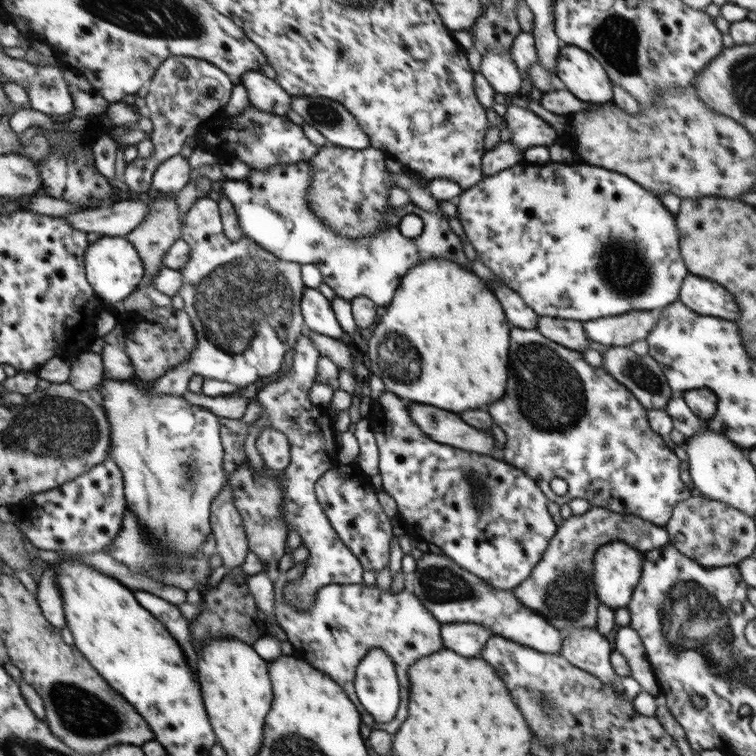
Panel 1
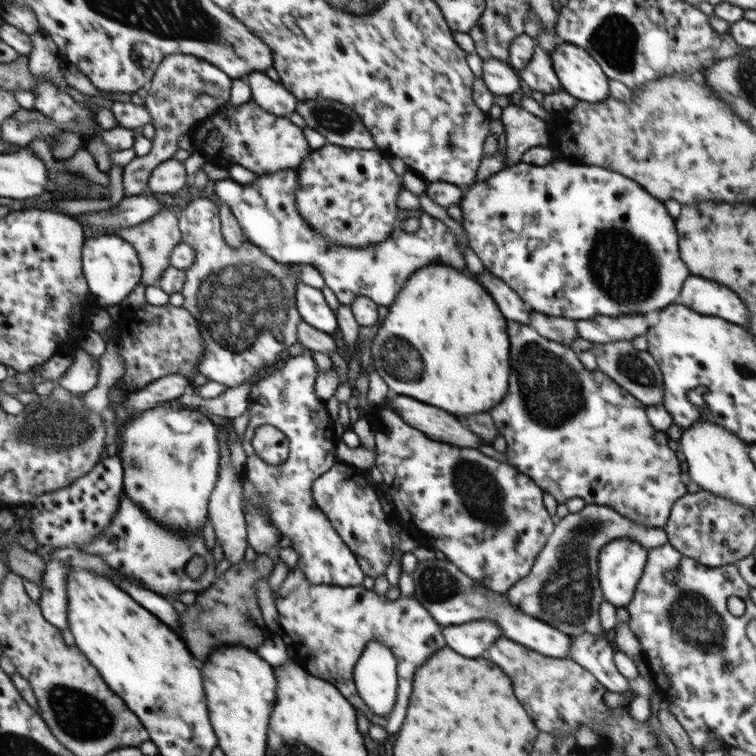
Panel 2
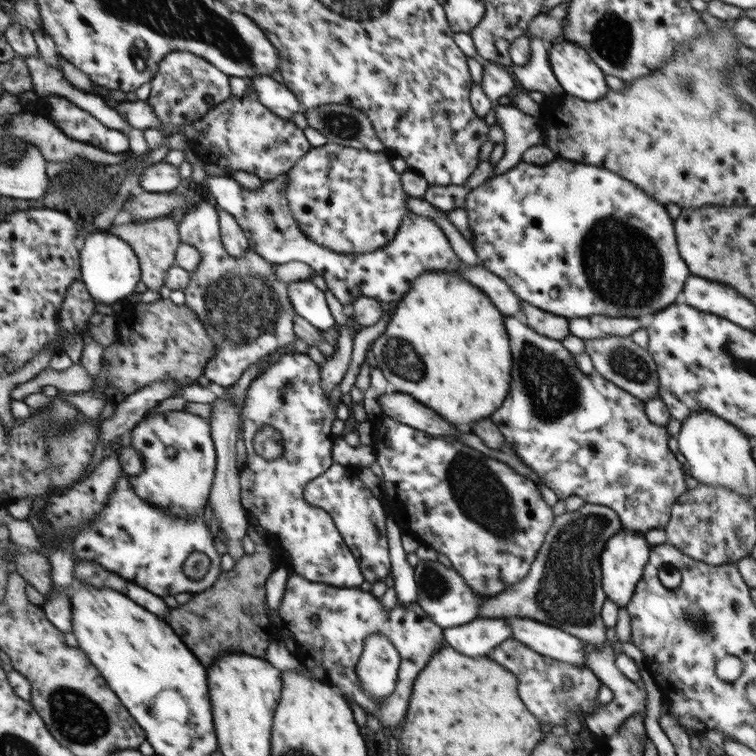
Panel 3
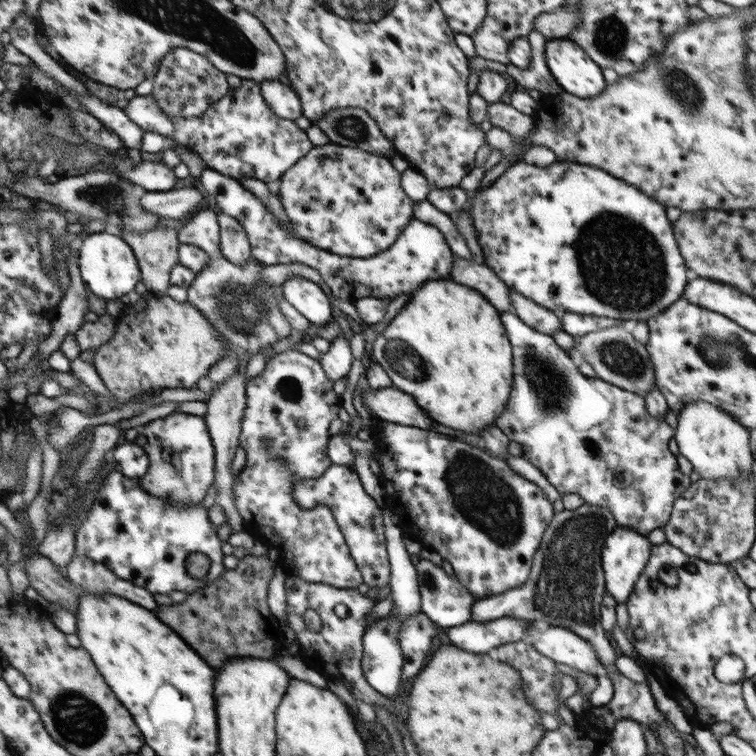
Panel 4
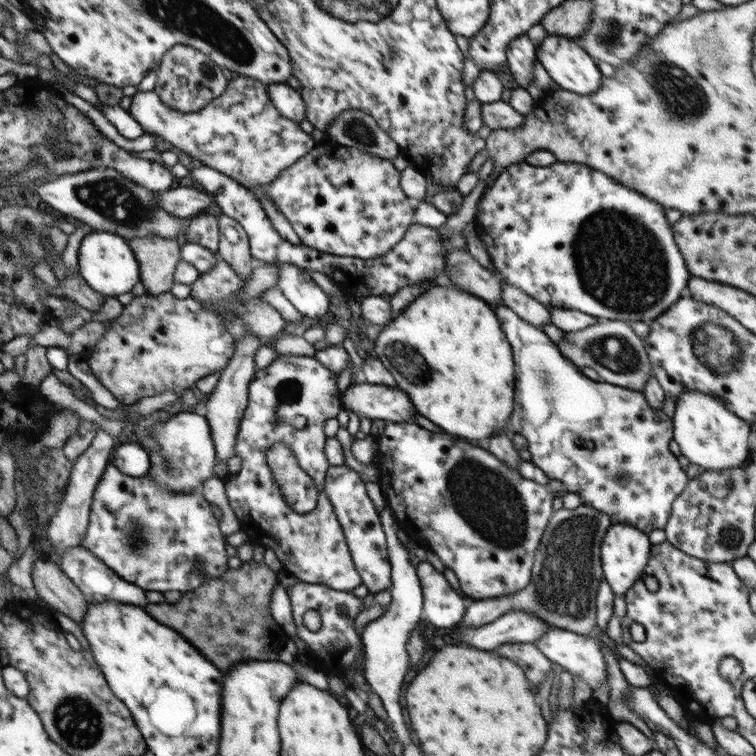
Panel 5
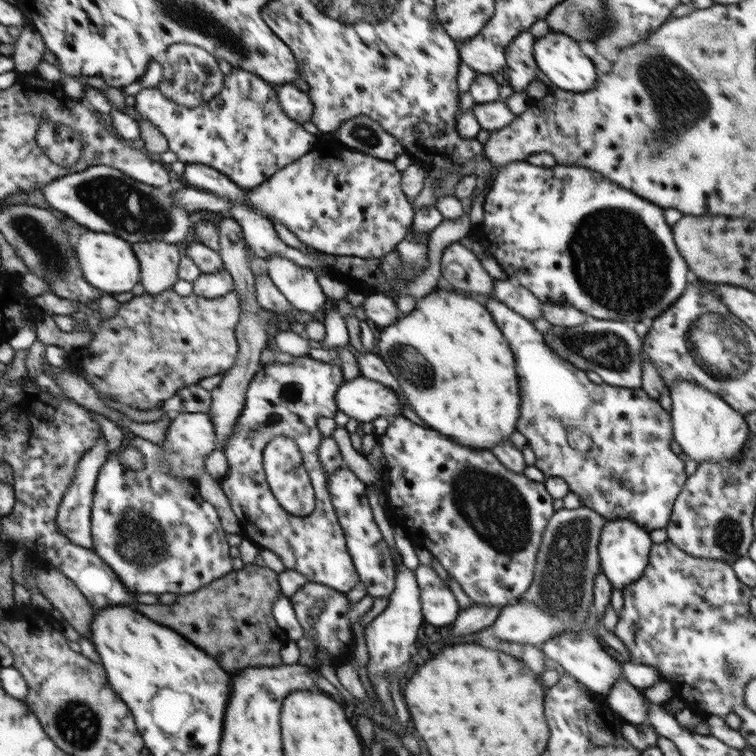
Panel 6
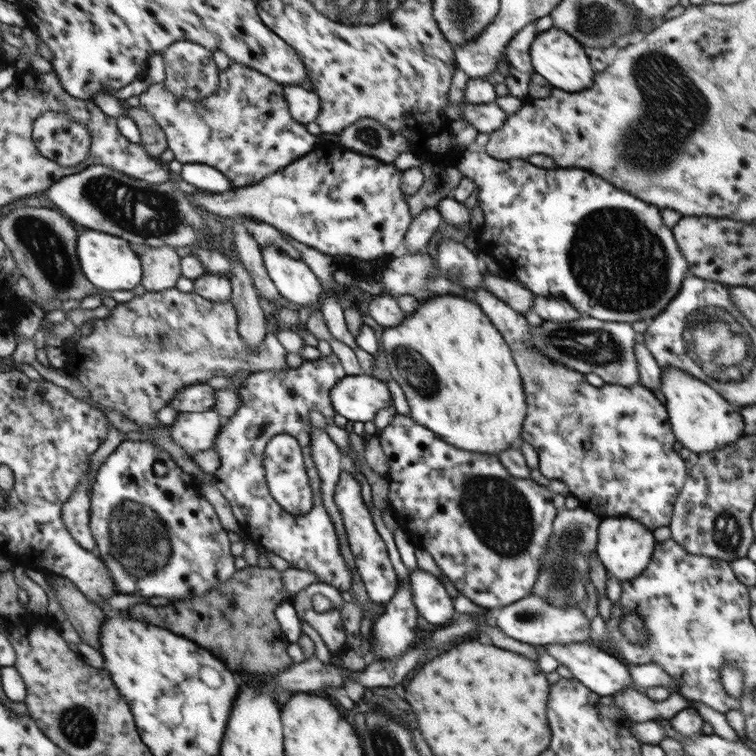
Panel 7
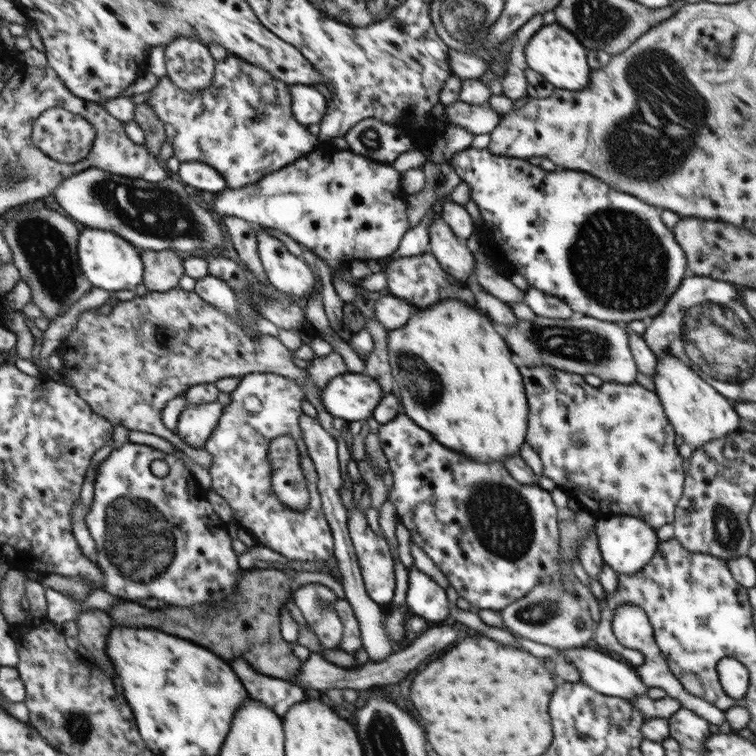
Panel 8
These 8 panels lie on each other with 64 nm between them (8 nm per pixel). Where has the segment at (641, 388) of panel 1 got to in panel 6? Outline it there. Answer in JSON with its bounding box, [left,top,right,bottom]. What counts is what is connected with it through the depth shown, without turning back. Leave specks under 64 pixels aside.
[544,315,645,389]

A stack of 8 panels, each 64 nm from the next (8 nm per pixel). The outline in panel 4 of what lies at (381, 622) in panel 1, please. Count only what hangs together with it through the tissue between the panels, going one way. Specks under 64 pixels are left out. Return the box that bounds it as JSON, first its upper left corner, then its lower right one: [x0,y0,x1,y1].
[285,574,438,708]

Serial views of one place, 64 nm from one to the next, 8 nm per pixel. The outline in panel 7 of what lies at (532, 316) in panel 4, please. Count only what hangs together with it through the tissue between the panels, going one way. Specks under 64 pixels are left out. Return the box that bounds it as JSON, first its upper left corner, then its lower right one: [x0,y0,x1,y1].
[484,270,534,315]

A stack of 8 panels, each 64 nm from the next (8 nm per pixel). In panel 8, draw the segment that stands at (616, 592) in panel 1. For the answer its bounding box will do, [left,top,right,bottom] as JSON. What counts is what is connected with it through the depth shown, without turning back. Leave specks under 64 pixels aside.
[594,515,660,575]

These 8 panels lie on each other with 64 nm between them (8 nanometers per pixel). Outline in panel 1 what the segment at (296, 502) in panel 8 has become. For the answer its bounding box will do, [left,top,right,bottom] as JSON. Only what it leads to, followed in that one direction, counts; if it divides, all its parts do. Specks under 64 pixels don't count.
[315,462,393,574]

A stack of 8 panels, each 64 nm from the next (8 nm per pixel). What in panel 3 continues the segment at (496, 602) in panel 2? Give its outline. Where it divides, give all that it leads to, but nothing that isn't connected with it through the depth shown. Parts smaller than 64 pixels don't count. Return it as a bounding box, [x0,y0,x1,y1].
[414,560,587,667]

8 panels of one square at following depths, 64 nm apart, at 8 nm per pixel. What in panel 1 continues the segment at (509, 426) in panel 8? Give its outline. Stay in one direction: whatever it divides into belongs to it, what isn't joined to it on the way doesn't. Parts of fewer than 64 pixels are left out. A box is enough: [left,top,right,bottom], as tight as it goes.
[368,258,512,412]

